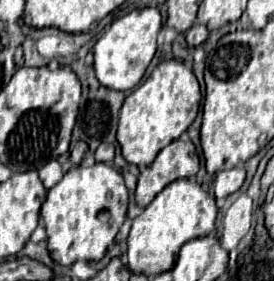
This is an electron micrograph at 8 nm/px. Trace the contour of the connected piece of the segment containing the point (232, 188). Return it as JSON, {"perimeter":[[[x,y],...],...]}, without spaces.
{"perimeter":[[[234,167],[234,169],[228,169],[228,171],[216,173],[216,179],[214,179],[216,199],[222,199],[222,197],[236,193],[242,187],[244,179],[246,179],[246,171],[242,167]]]}

